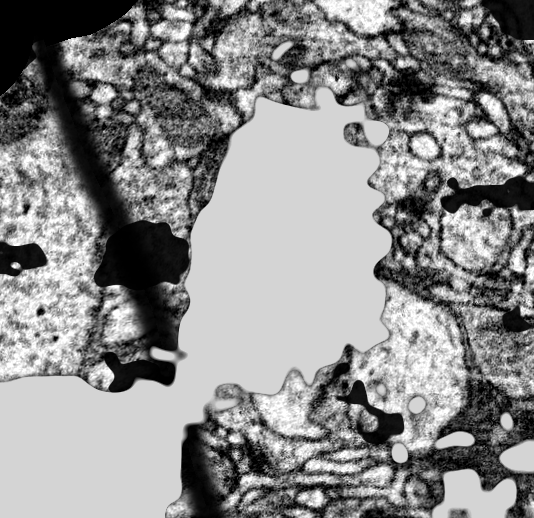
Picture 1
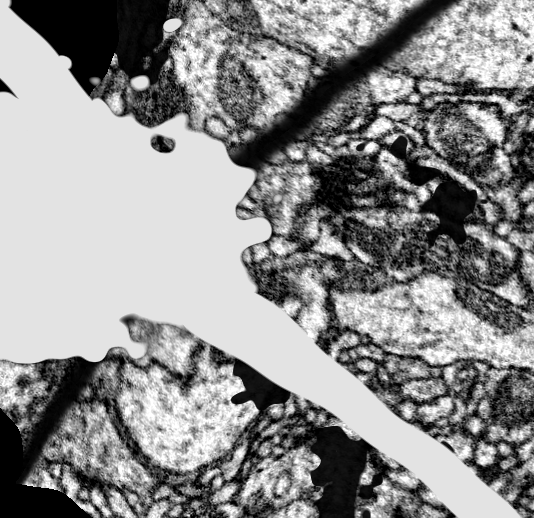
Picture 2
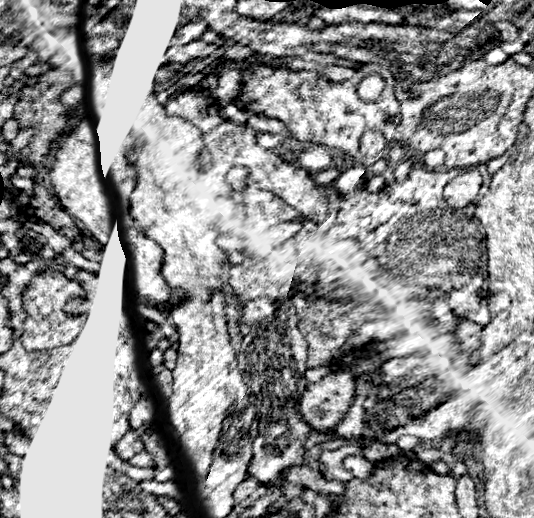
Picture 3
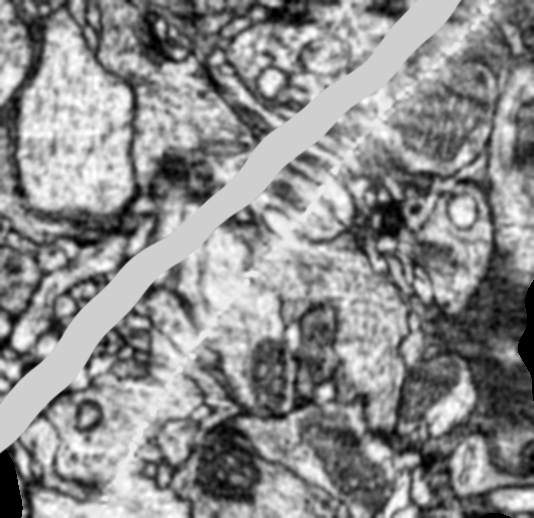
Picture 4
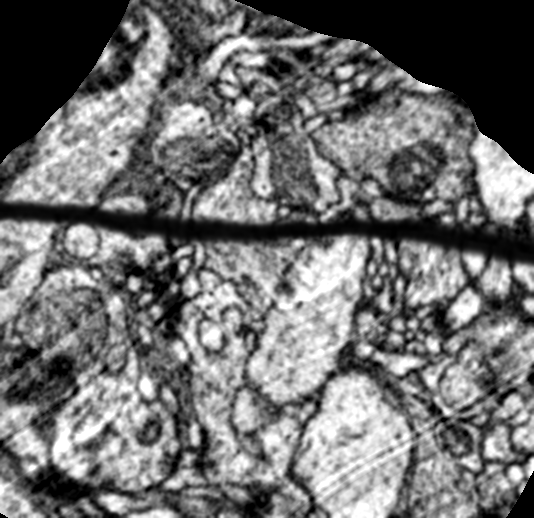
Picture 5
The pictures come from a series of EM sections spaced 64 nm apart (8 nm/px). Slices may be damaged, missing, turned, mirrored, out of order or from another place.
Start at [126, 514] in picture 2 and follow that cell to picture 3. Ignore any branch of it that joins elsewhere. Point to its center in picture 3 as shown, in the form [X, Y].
[11, 129]

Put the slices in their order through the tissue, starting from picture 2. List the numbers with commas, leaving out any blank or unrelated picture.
2, 3, 1, 5, 4

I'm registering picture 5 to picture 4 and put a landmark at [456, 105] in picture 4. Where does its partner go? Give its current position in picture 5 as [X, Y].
[59, 321]

